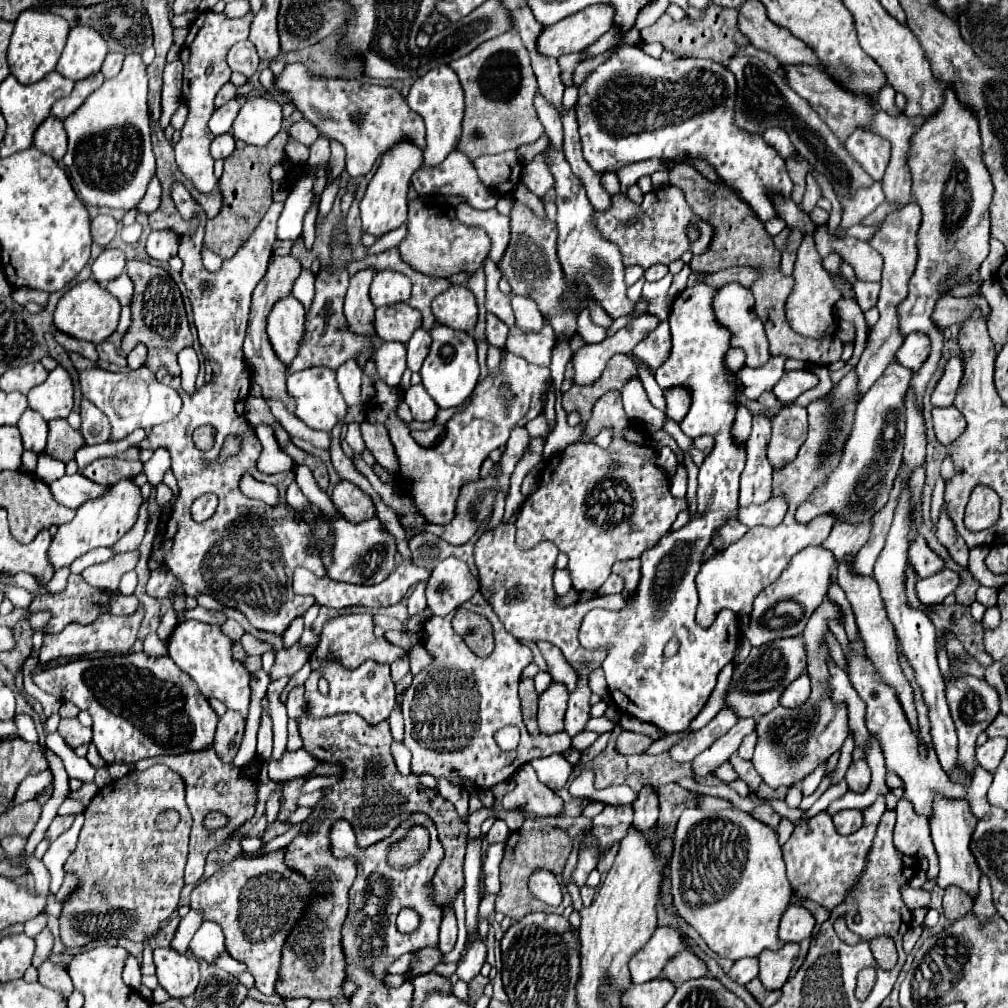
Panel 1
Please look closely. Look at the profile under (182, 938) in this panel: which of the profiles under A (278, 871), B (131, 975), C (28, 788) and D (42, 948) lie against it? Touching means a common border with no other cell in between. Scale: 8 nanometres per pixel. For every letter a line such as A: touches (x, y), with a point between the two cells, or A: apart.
A: touches (199, 911)
B: apart
C: apart
D: apart

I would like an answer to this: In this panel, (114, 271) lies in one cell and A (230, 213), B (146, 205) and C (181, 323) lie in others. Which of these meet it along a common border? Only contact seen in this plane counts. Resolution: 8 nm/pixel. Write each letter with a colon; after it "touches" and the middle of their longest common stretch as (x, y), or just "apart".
A: apart
B: apart
C: touches (125, 264)

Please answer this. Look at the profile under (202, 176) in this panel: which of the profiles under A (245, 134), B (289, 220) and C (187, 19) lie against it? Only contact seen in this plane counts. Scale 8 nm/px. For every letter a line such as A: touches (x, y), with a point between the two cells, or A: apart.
A: apart
B: apart
C: touches (194, 19)

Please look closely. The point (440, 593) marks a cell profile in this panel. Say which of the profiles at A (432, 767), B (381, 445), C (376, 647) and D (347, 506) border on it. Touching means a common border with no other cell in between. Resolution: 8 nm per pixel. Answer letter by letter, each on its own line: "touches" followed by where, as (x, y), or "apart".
A: touches (442, 616)
B: apart
C: apart
D: apart

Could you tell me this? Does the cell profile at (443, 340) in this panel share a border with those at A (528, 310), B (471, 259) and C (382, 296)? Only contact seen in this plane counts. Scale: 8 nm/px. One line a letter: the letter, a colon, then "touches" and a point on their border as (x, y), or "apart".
A: apart
B: apart
C: apart

